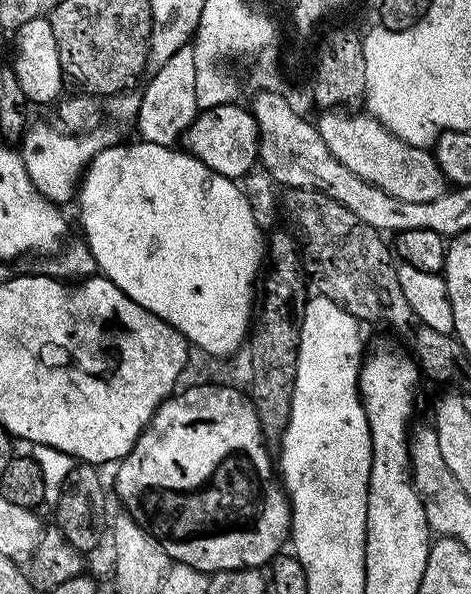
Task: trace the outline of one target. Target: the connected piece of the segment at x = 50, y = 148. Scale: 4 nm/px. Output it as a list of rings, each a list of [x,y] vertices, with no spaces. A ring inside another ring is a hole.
[[[41,122],[30,125],[24,131],[19,144],[22,162],[25,164],[29,178],[39,192],[51,202],[64,204],[70,197],[74,197],[80,176],[87,164],[104,148],[116,145],[119,138],[116,132],[101,124],[92,127],[78,135],[70,135],[66,131],[43,124]]]

